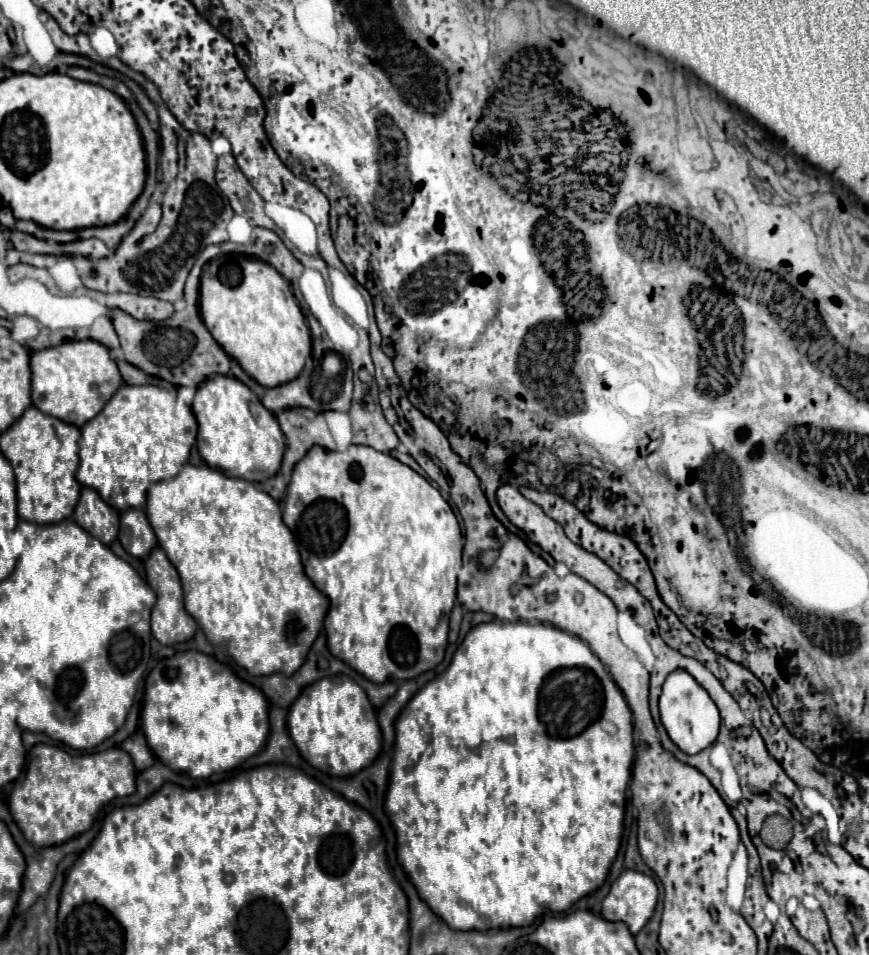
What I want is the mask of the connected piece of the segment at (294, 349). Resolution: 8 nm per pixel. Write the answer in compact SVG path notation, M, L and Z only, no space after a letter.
M238 254L210 260L200 278L200 314L212 338L224 348L224 352L236 358L238 364L262 386L272 388L294 380L304 368L304 362L310 358L310 330L290 290L290 284L264 260Z

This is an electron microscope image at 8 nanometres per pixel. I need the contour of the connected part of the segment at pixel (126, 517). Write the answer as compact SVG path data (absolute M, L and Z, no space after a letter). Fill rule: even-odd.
M130 508L120 516L120 544L124 550L140 560L146 560L150 550L156 546L156 536L148 524L146 512L142 508Z

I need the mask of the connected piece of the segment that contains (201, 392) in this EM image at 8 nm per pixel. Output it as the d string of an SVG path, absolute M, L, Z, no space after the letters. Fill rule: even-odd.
M224 374L208 378L196 390L192 412L198 422L196 446L208 466L248 482L262 482L278 472L286 448L284 434L274 414L266 410L258 396L238 378Z

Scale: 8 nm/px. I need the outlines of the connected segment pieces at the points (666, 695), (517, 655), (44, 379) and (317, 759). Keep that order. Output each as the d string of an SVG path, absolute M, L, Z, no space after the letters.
M684 670L672 672L664 682L662 696L660 696L660 718L670 740L686 754L696 754L708 748L718 736L720 714L718 714L716 704L712 702L708 692L700 688L696 680Z
M486 622L474 626L458 646L450 666L438 678L422 686L396 718L394 760L384 800L384 810L396 832L396 856L408 872L420 898L450 928L494 930L528 926L544 912L566 912L576 900L600 888L618 854L626 786L634 756L632 712L616 682L598 656L580 638L550 624L528 622Z
M68 340L62 342L60 346L38 350L30 358L30 368L32 368L32 404L40 408L40 412L56 416L78 428L88 420L92 420L112 398L112 394L122 386L122 376L118 372L116 362L110 358L108 348L96 340Z
M346 676L322 678L302 690L302 694L294 700L288 714L288 730L292 740L296 742L302 758L314 768L330 774L330 776L352 776L362 768L370 766L381 749L382 732L376 722L376 708L370 704L366 692Z

